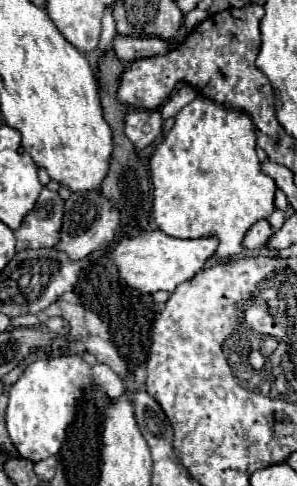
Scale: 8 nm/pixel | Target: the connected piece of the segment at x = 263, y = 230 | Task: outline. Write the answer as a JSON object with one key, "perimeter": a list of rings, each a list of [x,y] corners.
{"perimeter":[[[258,220],[244,236],[244,246],[246,248],[262,248],[266,244],[266,240],[270,238],[272,228],[268,224],[268,220]]]}

